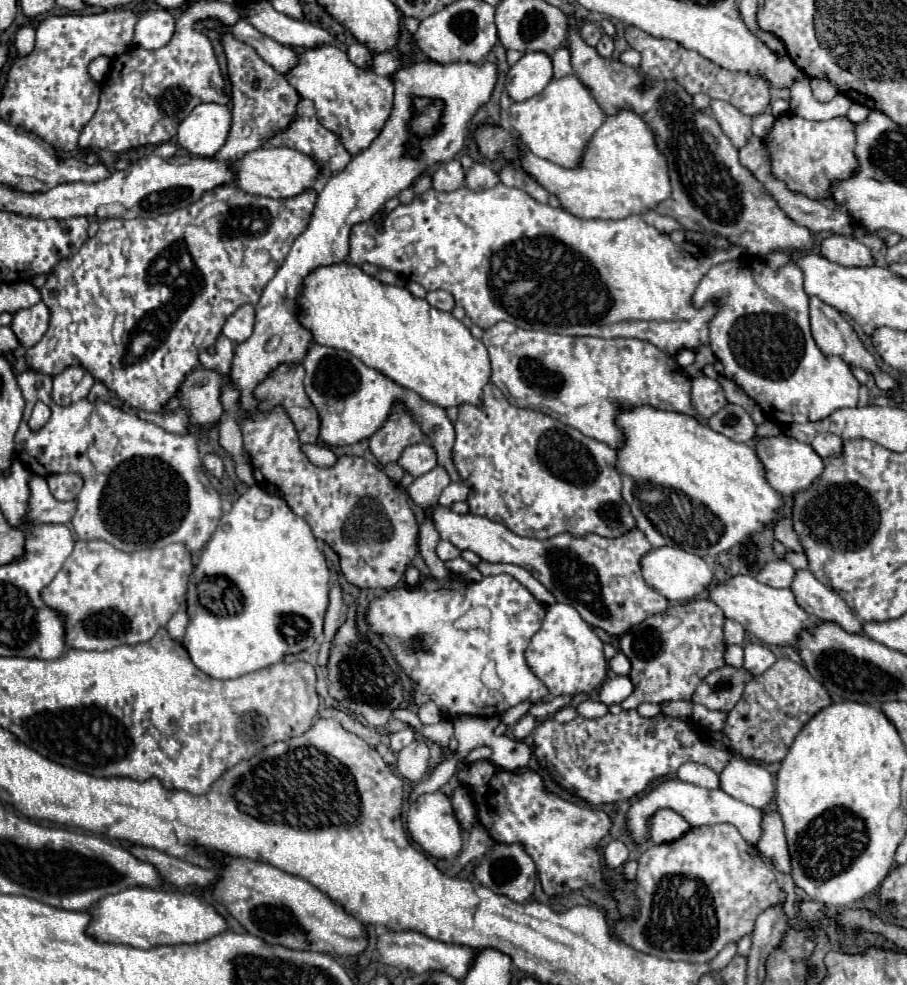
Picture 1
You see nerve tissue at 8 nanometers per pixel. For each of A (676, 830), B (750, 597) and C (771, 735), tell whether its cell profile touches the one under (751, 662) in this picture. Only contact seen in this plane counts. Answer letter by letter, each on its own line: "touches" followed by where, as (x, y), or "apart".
A: apart
B: touches (764, 643)
C: touches (767, 668)

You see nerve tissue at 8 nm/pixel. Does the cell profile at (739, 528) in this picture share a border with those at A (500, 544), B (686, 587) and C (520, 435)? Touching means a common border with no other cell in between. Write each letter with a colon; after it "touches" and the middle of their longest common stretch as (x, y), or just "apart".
A: touches (645, 535)
B: touches (682, 548)
C: touches (621, 488)

